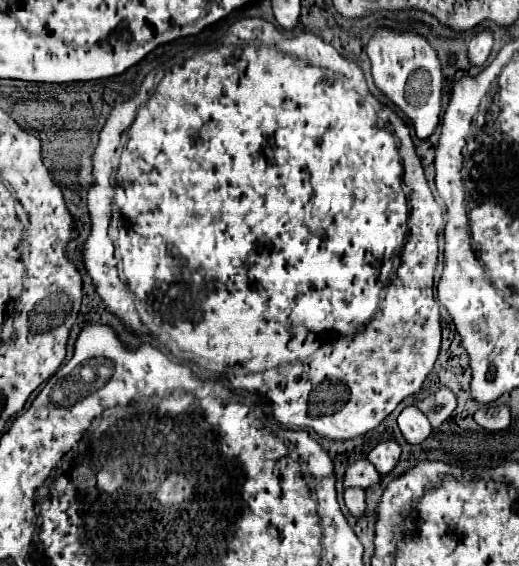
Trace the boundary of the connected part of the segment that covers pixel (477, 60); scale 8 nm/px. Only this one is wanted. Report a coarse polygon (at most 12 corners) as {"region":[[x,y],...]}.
{"region":[[478,33],[468,43],[468,61],[484,65],[492,49],[492,33]]}

